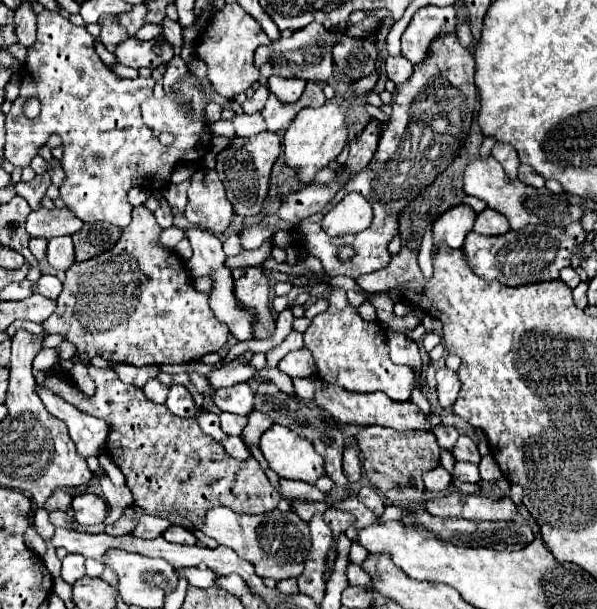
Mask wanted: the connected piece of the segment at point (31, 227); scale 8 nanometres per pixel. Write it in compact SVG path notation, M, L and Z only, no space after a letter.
M36 209L28 215L26 221L26 231L30 237L42 237L42 239L52 239L52 237L62 237L62 235L72 235L80 231L84 223L68 209Z

